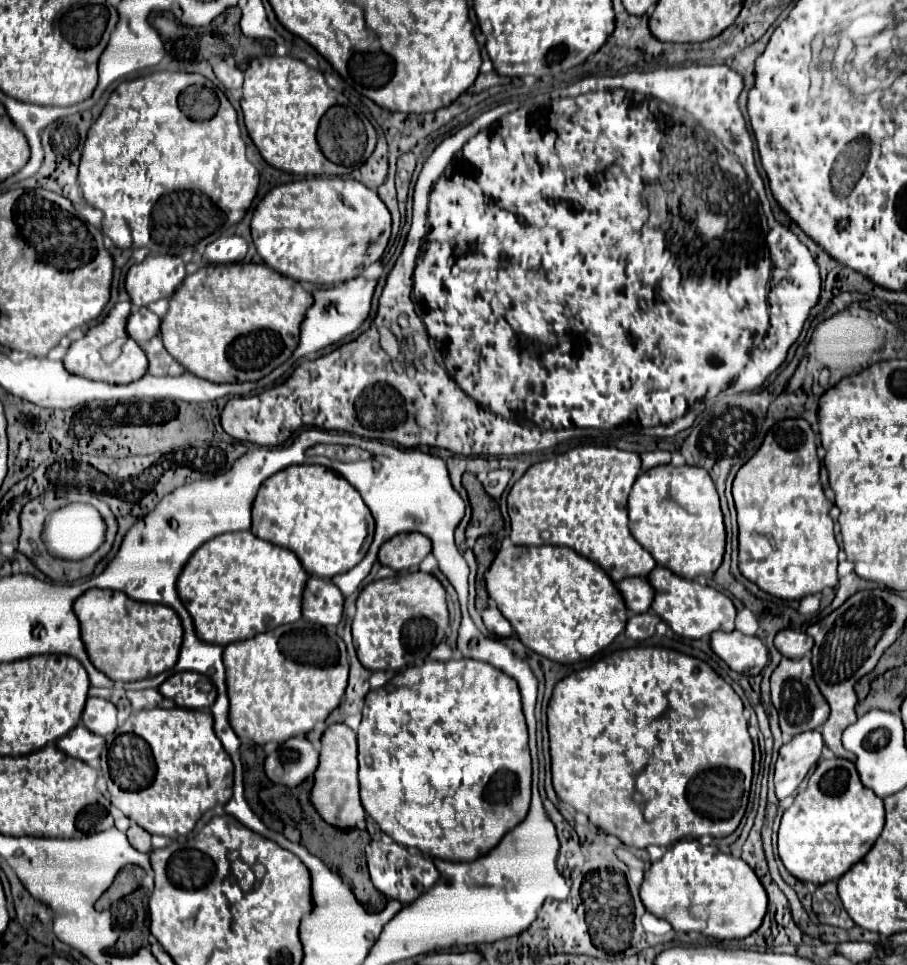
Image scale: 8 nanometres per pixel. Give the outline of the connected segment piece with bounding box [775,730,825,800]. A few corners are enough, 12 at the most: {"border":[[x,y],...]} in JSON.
{"border":[[817,730],[783,744],[775,762],[777,800],[799,788],[819,760]]}

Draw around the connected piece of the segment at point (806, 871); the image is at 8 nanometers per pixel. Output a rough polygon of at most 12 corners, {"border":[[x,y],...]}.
{"border":[[821,760],[779,826],[801,882],[839,880],[875,844],[883,800]]}

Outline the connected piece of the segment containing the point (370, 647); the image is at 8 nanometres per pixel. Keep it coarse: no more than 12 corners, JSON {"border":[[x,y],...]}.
{"border":[[427,572],[367,584],[353,644],[371,670],[423,664],[445,638]]}

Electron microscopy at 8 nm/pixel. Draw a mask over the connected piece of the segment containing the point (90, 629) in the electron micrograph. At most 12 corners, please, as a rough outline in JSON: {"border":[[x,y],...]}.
{"border":[[93,588],[75,600],[91,664],[135,682],[175,666],[169,606]]}

